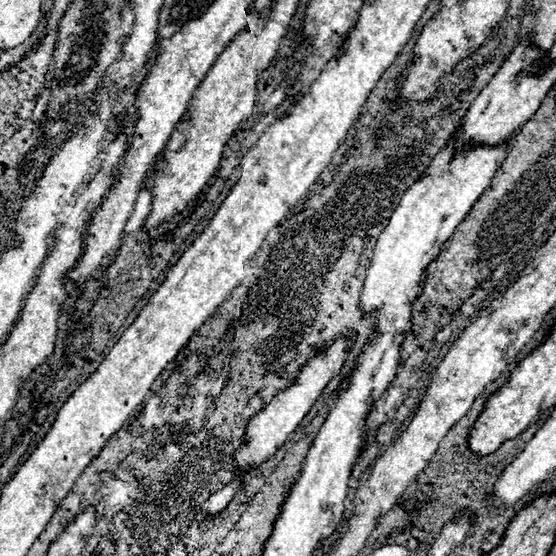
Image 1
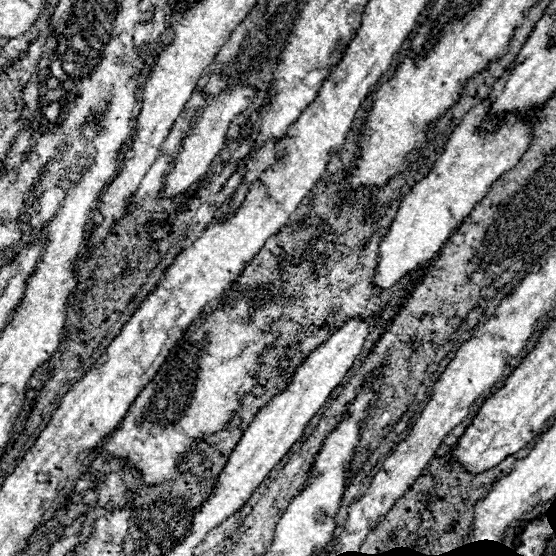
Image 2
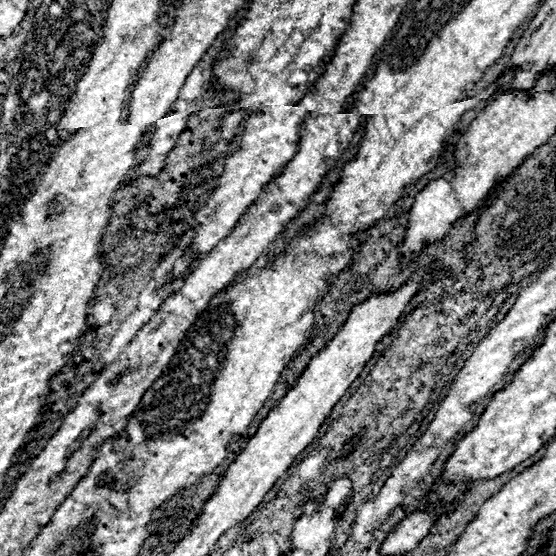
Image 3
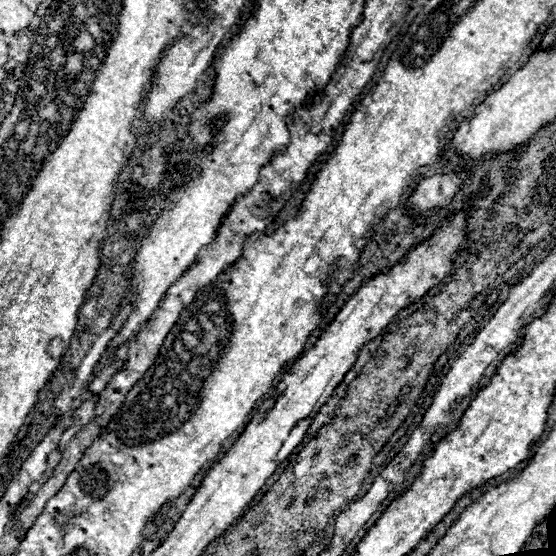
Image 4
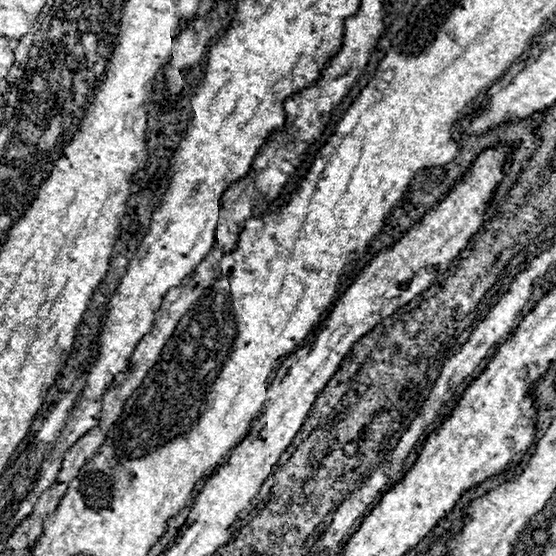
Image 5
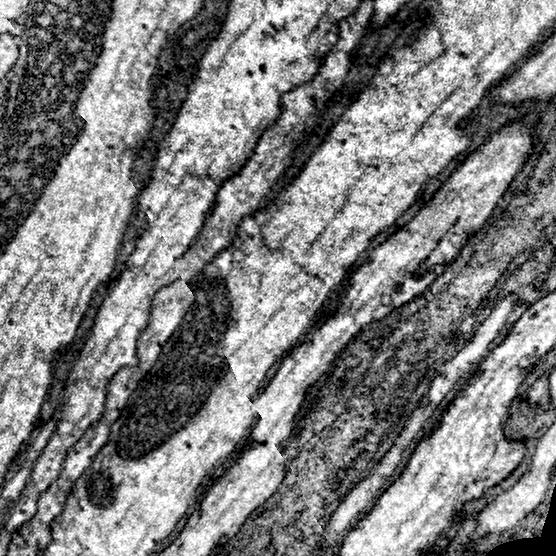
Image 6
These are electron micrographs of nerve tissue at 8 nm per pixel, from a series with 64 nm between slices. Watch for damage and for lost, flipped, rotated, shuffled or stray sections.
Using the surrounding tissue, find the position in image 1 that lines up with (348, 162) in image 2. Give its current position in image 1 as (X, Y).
(348, 153)

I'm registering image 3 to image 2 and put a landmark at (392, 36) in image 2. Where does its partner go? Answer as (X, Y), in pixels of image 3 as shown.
(379, 37)

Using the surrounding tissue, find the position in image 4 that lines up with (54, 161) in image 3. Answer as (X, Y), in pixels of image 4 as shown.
(41, 162)

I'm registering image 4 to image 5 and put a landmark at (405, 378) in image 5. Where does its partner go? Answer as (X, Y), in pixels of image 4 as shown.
(407, 386)

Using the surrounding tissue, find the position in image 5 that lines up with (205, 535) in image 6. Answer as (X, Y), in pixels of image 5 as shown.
(203, 535)

